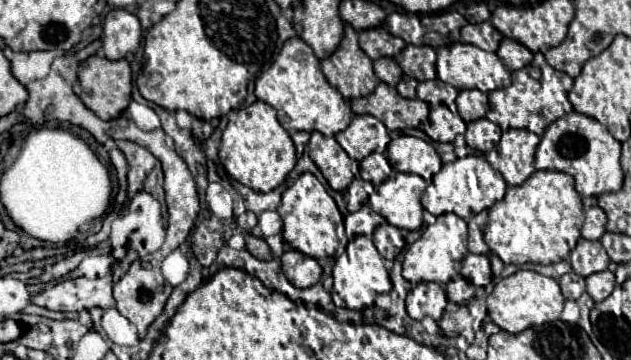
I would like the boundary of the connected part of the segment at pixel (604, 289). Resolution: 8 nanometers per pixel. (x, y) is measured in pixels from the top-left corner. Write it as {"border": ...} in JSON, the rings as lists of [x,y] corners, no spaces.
{"border":[[[603,270],[603,272],[595,272],[587,276],[587,294],[597,304],[603,302],[611,294],[613,288],[615,288],[615,274],[611,270]]]}

